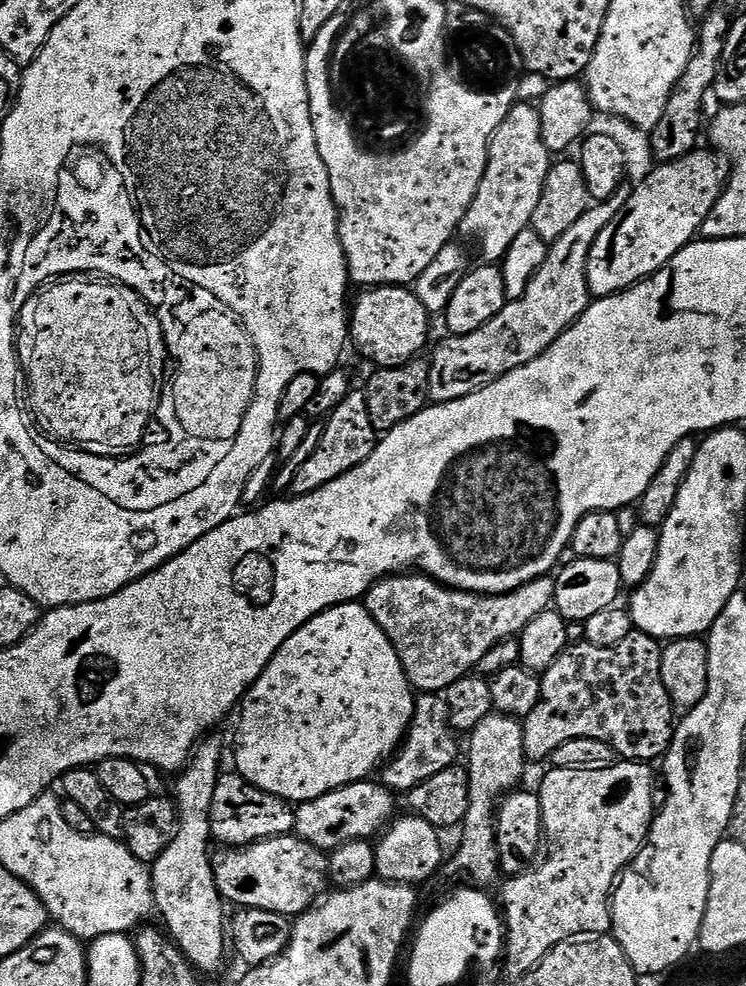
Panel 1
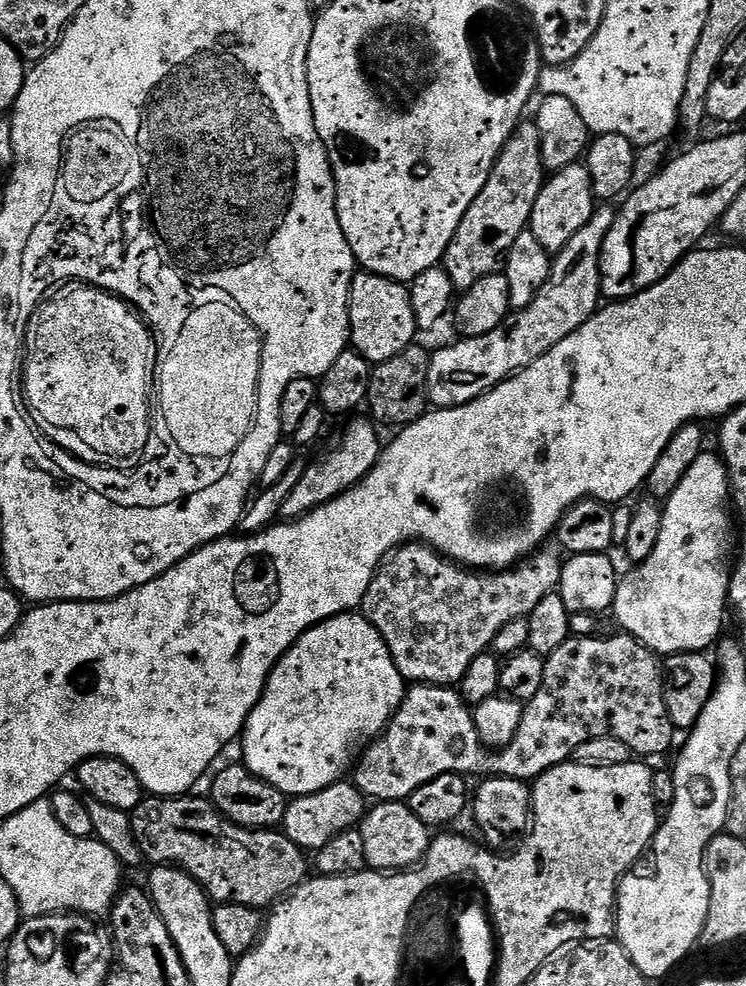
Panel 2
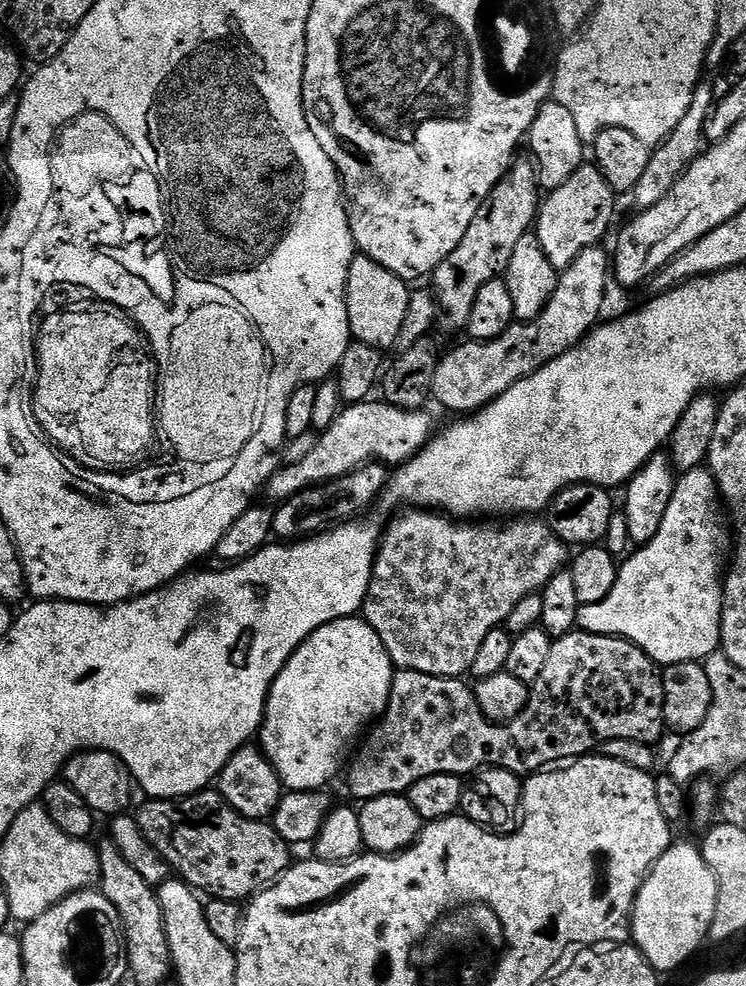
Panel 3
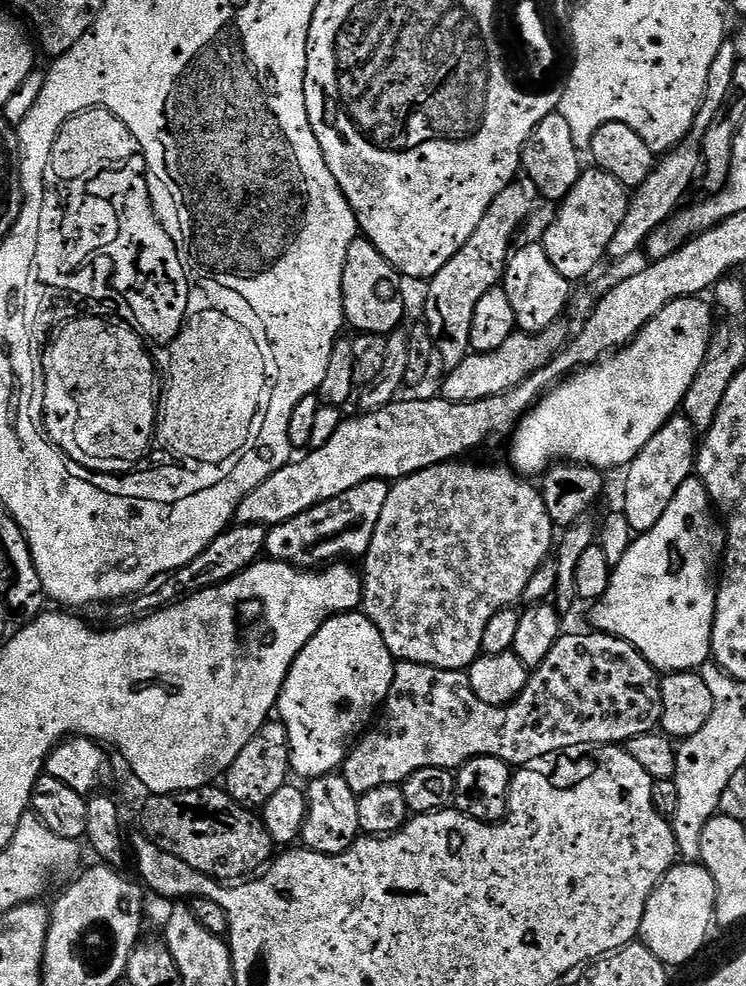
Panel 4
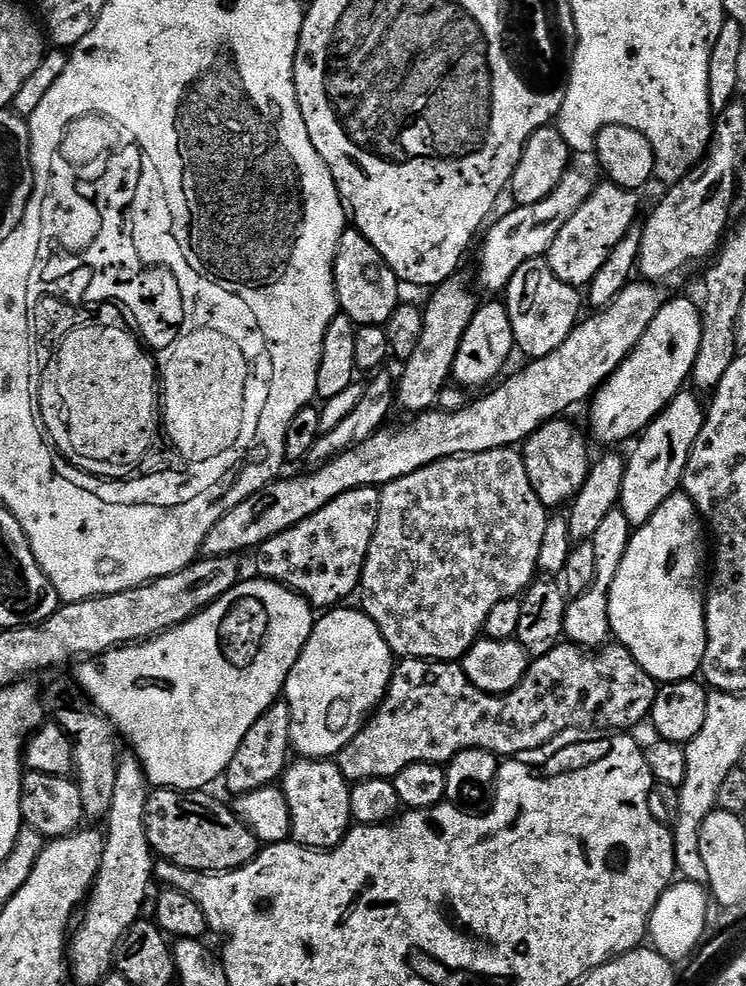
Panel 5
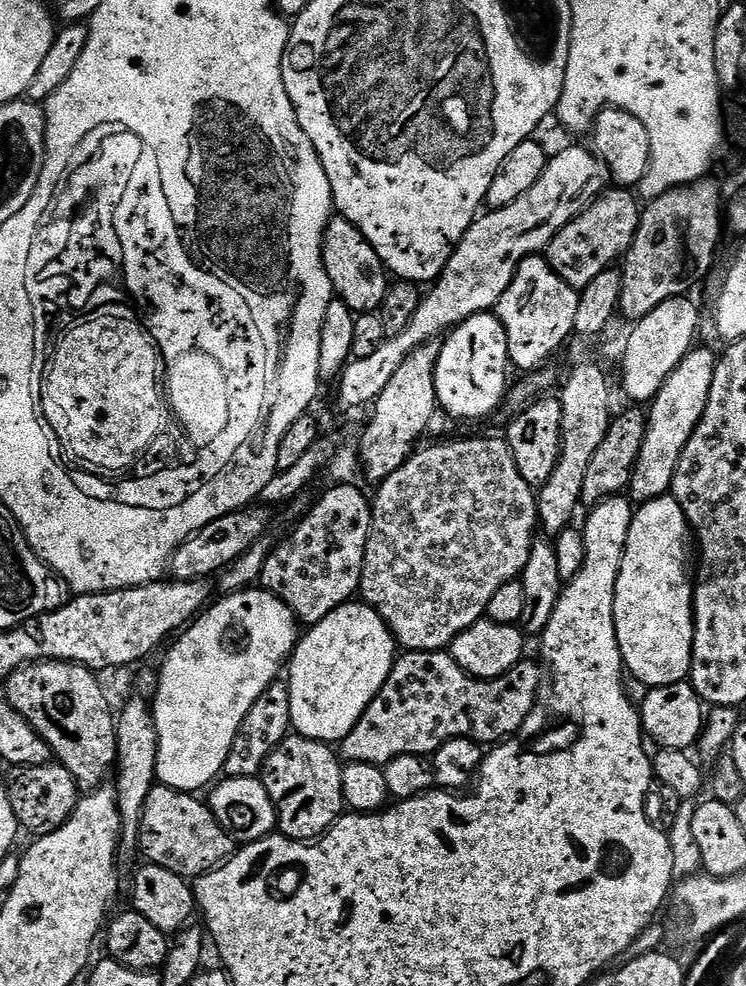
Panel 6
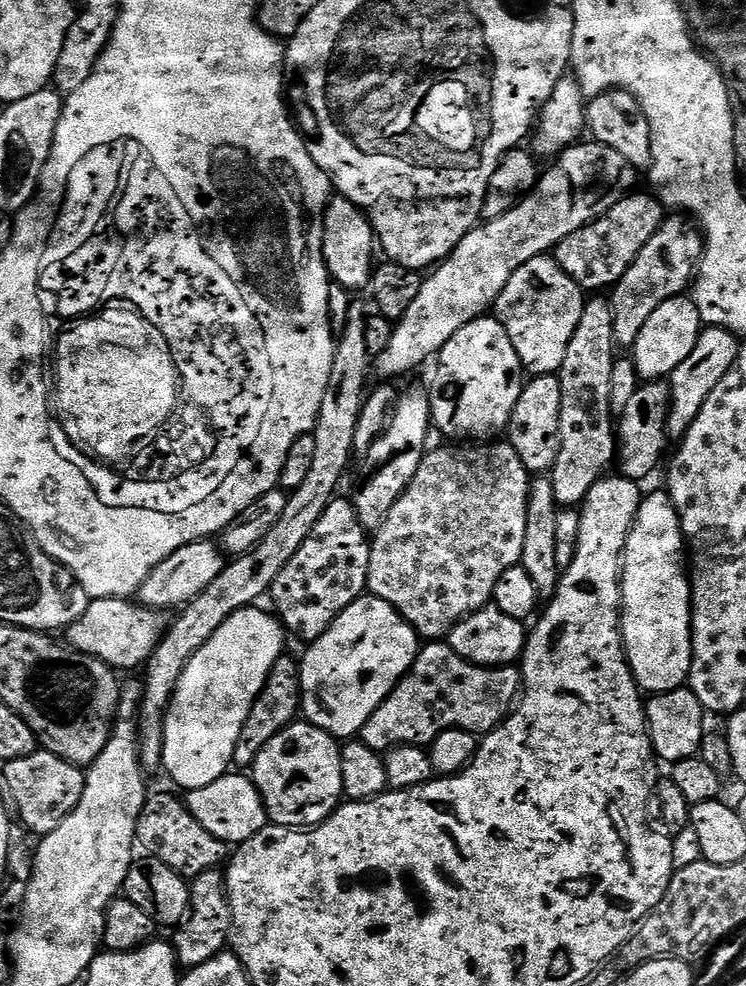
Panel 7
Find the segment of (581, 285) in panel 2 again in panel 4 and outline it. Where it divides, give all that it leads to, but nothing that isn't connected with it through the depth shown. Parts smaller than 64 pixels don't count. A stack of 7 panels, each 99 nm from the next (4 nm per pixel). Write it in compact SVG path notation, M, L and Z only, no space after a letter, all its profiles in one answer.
M564 322L552 324L541 332L513 332L498 350L489 352L472 352L464 357L462 363L447 369L448 377L444 380L443 399L450 402L478 402L482 398L500 396L514 386L518 386L526 378L530 378L538 370L545 368L557 354L564 349L570 339L570 331Z

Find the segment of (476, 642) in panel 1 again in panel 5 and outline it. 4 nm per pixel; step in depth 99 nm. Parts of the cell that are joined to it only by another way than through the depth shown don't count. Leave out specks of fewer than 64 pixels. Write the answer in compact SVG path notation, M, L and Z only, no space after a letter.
M515 447L451 456L430 466L422 466L422 470L414 470L414 474L406 474L406 478L398 478L380 488L378 522L358 589L359 607L374 621L378 630L382 630L390 650L397 657L413 660L463 661L465 654L481 639L490 610L494 610L498 602L519 597L537 579L538 550L542 550L542 537L546 534L549 515L549 509L544 507L538 494L534 494L534 486L530 486L528 477L528 466L523 455Z

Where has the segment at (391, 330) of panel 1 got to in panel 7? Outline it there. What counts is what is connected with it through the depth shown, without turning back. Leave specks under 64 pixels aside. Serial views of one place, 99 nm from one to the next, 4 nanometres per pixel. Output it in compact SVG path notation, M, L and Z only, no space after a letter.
M333 195L328 202L328 209L324 212L324 241L322 242L322 254L324 264L328 267L329 277L352 294L356 294L359 288L367 289L372 283L374 271L372 251L377 251L377 248L376 233L372 231L372 224L364 215L364 211L354 206L354 202L350 202L346 197Z

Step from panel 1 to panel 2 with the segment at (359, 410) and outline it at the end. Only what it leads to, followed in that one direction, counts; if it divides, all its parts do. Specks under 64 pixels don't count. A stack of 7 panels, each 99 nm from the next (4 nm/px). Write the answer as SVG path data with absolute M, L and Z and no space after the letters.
M371 419L352 420L344 428L344 437L333 446L332 452L328 452L320 461L309 463L308 469L298 478L298 486L290 490L286 502L282 506L280 516L284 518L295 518L305 516L307 512L313 512L318 506L329 504L334 498L338 498L346 490L353 488L378 462L382 451L382 440L376 433L377 425Z

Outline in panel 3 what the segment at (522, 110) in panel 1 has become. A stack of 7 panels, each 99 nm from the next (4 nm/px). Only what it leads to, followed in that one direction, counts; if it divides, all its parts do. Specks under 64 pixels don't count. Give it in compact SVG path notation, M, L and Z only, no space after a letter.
M513 159L512 166L503 178L494 186L486 202L474 214L462 242L438 265L430 277L431 291L436 297L436 307L442 317L442 324L448 328L467 329L470 309L474 307L474 298L486 282L503 277L510 266L510 257L514 255L514 246L523 236L533 231L536 213L540 211L542 189L536 179L536 165L531 159Z

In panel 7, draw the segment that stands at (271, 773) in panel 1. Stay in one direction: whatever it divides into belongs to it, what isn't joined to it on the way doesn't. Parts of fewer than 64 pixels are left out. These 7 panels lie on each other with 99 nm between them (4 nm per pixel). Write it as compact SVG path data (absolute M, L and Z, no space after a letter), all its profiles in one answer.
M371 594L359 596L334 622L330 622L330 630L322 634L322 638L311 641L304 652L304 660L300 665L300 707L303 719L308 723L326 730L337 738L352 738L366 726L370 714L378 710L378 706L394 690L394 686L412 669L412 664L422 647L421 637L390 606L390 602L382 602L382 598Z

